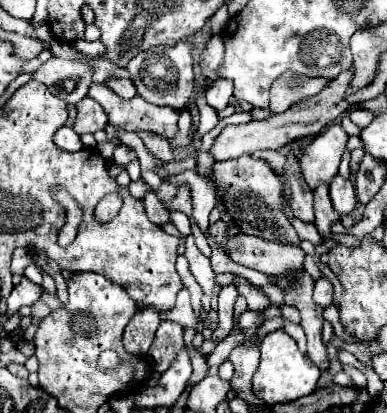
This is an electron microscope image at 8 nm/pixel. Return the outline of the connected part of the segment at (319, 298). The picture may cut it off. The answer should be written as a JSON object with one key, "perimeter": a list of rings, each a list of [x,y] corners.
{"perimeter":[[[322,278],[322,280],[316,282],[316,286],[314,286],[314,302],[318,306],[330,306],[332,304],[332,294],[334,294],[334,290],[332,290],[332,284],[328,282],[328,278]]]}

